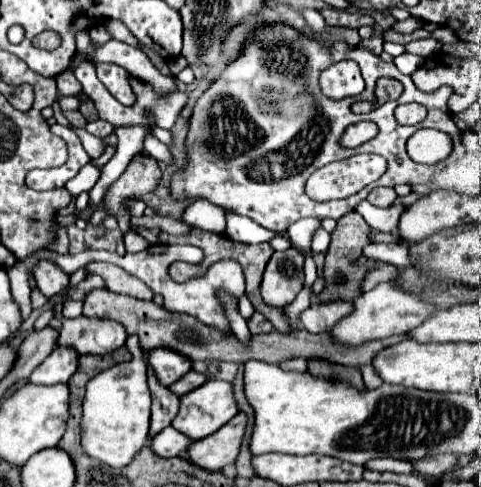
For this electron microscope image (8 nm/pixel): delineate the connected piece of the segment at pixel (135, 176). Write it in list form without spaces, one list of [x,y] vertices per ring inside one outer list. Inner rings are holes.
[[[137,153],[131,163],[127,165],[125,173],[107,189],[105,193],[105,209],[95,211],[89,217],[89,225],[95,229],[103,229],[103,221],[109,215],[115,215],[119,211],[119,205],[127,197],[137,197],[137,193],[151,193],[161,179],[161,169],[157,161],[145,153]]]

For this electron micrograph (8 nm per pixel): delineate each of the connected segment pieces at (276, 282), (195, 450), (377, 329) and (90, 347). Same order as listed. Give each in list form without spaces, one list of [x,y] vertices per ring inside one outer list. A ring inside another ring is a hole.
[[[295,247],[273,253],[261,281],[261,297],[267,305],[283,307],[297,297],[303,287],[303,261],[303,253]]]
[[[237,413],[233,421],[223,425],[217,433],[201,441],[193,441],[193,445],[189,445],[187,449],[185,459],[193,461],[193,465],[197,467],[209,471],[221,471],[227,463],[233,463],[237,459],[245,423],[247,423],[245,413]]]
[[[379,283],[375,289],[361,293],[361,297],[355,297],[353,311],[349,315],[345,315],[345,319],[341,319],[333,325],[333,329],[329,331],[329,337],[337,347],[351,349],[351,347],[367,343],[367,341],[403,335],[403,333],[411,331],[413,327],[421,325],[429,315],[433,315],[433,311],[435,311],[435,307],[397,289],[393,283]]]
[[[61,317],[61,331],[57,345],[71,347],[79,355],[105,355],[119,349],[127,339],[123,325],[107,319],[89,319],[89,317],[75,317],[67,319]]]

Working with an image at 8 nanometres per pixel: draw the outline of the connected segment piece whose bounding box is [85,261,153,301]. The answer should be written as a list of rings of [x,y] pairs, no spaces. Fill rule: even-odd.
[[[93,261],[93,263],[85,265],[85,271],[87,273],[101,275],[105,279],[105,283],[107,283],[107,289],[113,291],[113,293],[129,295],[129,297],[135,297],[135,299],[141,299],[141,301],[151,301],[153,299],[153,293],[151,293],[151,289],[145,283],[141,283],[133,275],[125,273],[117,265],[111,265],[111,263],[95,263]]]

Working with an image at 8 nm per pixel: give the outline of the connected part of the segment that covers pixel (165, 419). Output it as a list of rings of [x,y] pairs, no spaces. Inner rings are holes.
[[[149,369],[149,391],[151,391],[151,431],[149,431],[149,439],[159,433],[161,429],[165,429],[167,425],[171,425],[173,417],[179,411],[179,397],[173,395],[167,387],[159,385],[159,381],[155,379],[153,371]]]

